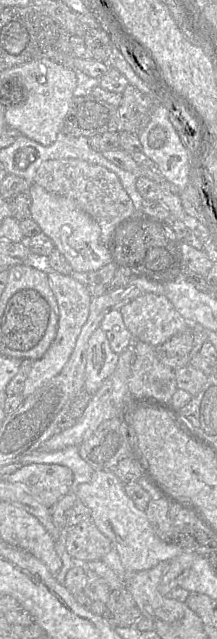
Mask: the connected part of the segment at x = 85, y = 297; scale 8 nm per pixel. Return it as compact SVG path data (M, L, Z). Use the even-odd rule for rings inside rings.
M48 271L48 278L58 304L59 318L57 333L43 357L33 362L21 393L23 398L31 395L63 369L74 350L77 338L89 316L92 295L87 286L75 280L70 275L64 275L56 271Z

